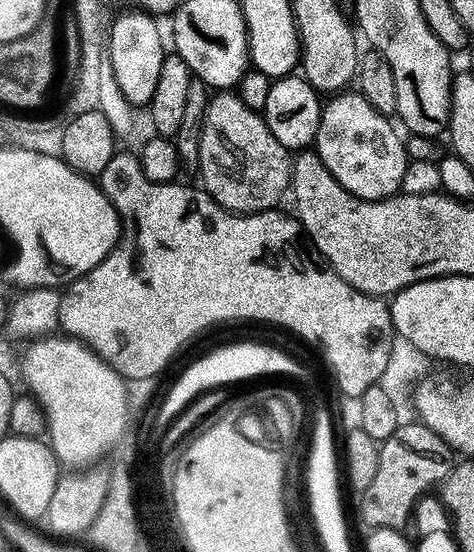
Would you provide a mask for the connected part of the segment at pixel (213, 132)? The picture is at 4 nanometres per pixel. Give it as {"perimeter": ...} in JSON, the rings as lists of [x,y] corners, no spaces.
{"perimeter":[[[225,90],[206,106],[198,144],[200,187],[226,212],[248,214],[276,209],[289,191],[291,152],[268,128],[260,111],[245,106],[237,94]]]}

